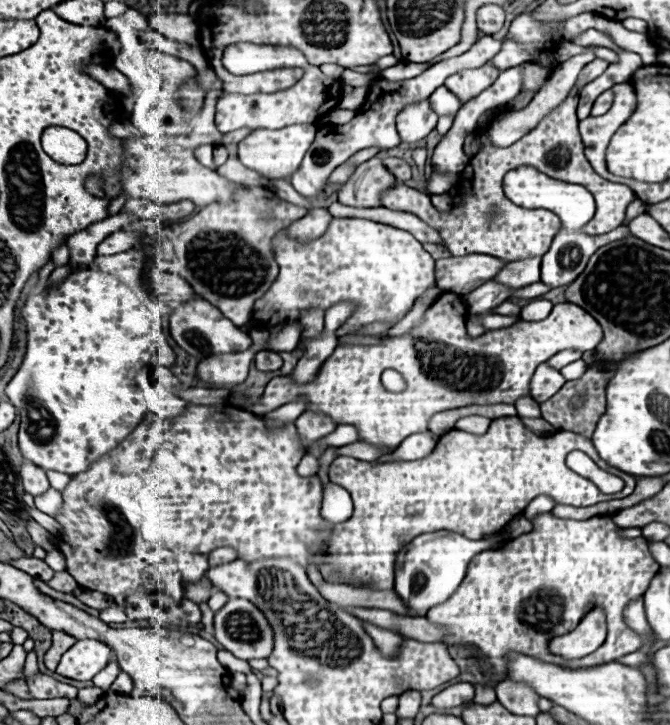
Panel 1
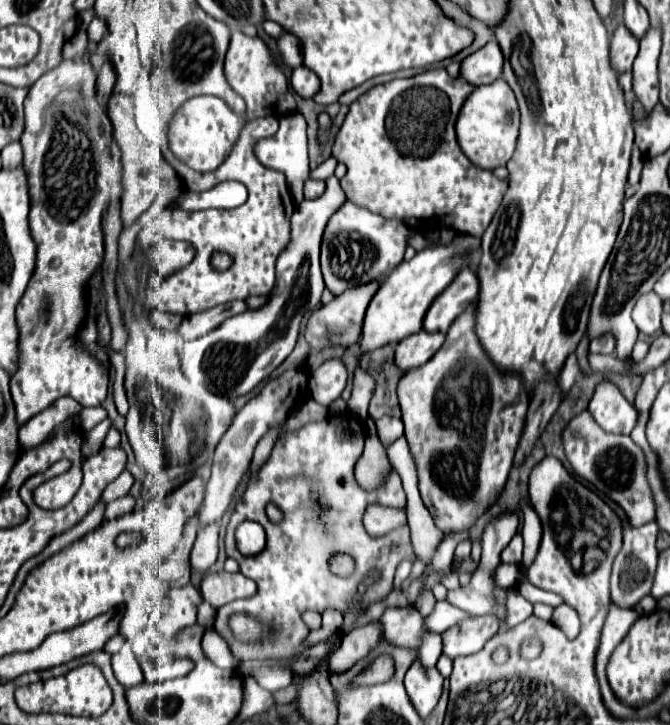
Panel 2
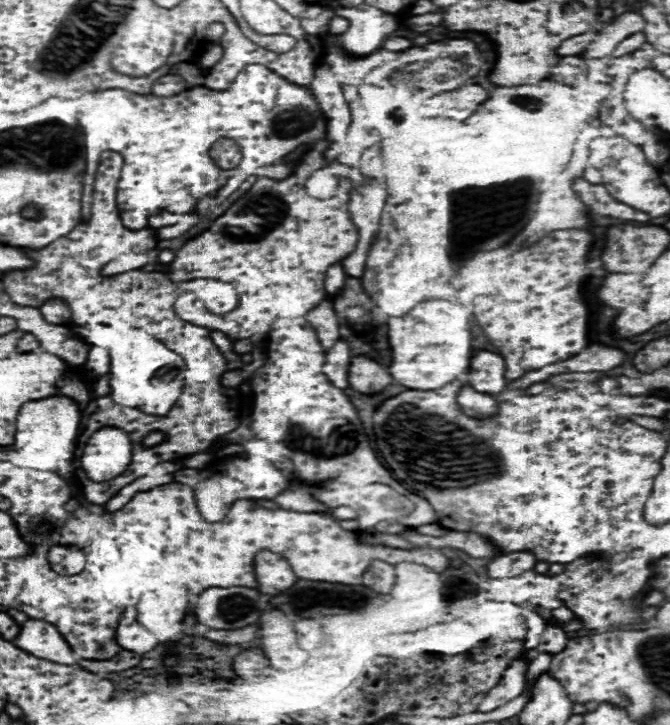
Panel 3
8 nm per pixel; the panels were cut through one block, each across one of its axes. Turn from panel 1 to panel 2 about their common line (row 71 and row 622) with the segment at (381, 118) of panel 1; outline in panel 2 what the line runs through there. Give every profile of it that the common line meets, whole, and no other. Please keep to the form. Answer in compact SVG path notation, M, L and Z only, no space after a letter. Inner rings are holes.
M444 600L444 602L436 604L434 612L428 618L424 618L424 622L426 622L426 626L432 632L442 634L444 630L448 630L448 628L452 628L452 626L456 626L456 624L468 620L468 618L474 618L474 616L464 612L464 610L460 610L460 608L456 608L456 606L452 606L450 602Z

